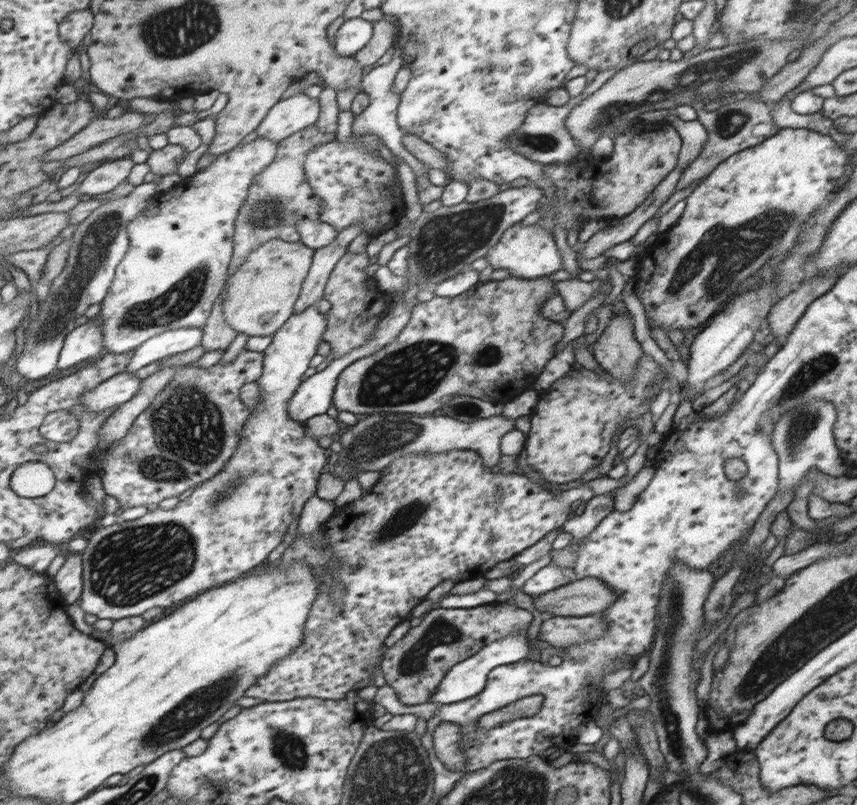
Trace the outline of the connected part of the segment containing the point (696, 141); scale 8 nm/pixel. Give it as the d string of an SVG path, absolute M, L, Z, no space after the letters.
M669 114L663 117L663 121L667 121L678 132L680 136L680 149L676 160L676 166L685 166L701 152L707 133L704 126L697 120L691 122L683 122L676 118L675 114Z

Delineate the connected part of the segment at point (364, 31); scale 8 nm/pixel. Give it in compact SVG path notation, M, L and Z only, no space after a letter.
M355 18L346 20L336 32L336 48L337 53L343 57L355 54L357 50L361 52L361 48L370 42L373 36L373 24Z

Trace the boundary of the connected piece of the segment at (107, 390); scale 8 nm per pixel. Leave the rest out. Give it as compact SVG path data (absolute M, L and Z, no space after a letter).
M129 371L116 374L101 383L94 391L85 393L82 396L82 404L93 412L125 404L139 392L142 380Z

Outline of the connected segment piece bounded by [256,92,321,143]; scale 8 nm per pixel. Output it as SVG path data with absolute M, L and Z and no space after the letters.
M299 92L278 102L256 130L257 137L270 138L280 143L293 133L315 125L319 112L319 99L309 98Z

